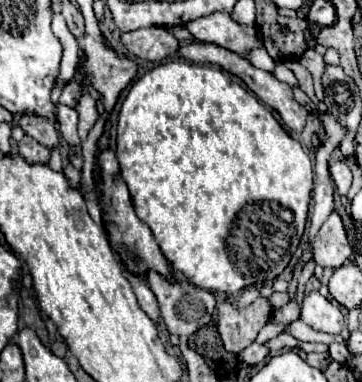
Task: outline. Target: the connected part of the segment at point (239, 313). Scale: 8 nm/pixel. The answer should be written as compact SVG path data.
M257 298L247 308L237 308L229 302L217 304L217 318L219 318L219 334L223 346L231 354L243 352L257 336L257 332L267 324L271 310L265 298Z

